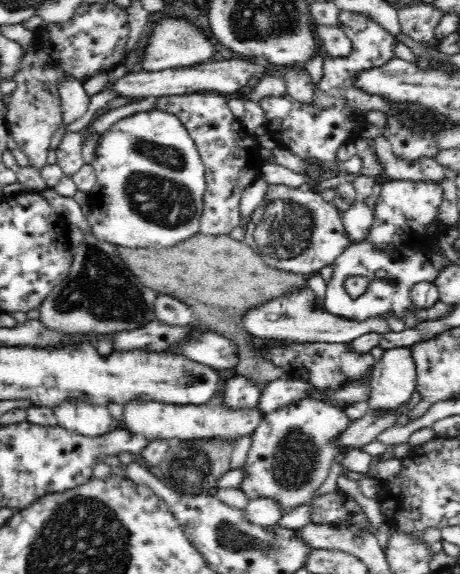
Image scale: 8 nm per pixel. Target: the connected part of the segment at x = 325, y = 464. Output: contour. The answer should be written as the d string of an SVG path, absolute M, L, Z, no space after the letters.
M312 397L302 398L267 413L250 437L249 451L242 466L244 477L238 491L242 491L249 501L272 499L281 508L283 516L305 504L311 505L316 499L317 490L324 484L332 465L336 463L336 457L340 455L337 441L352 422L346 415L344 406L336 406Z

